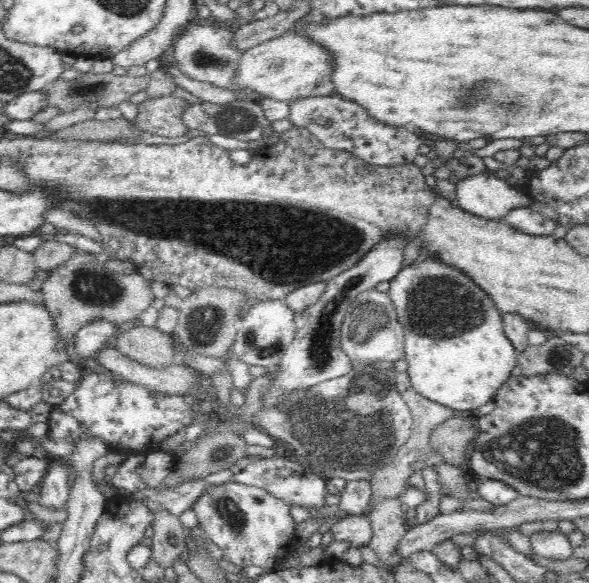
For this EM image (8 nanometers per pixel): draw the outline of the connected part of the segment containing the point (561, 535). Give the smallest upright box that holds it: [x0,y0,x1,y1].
[530,528,573,560]

